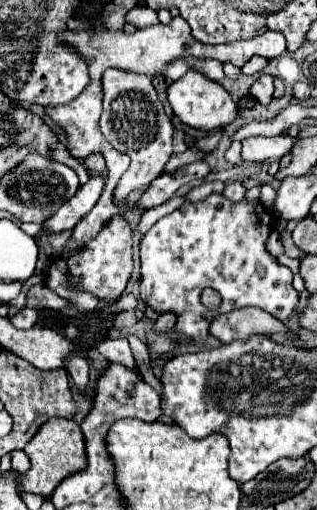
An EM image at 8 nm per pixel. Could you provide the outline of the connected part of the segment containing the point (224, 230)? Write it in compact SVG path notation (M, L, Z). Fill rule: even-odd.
M211 195L199 203L183 203L177 211L159 219L141 239L141 299L159 313L175 311L179 315L175 329L197 343L209 335L211 319L231 309L251 305L269 311L279 321L285 321L295 311L299 295L291 287L293 273L279 265L265 249L265 239L273 231L273 221L273 215L267 213L259 201L231 203L223 195ZM205 287L211 287L221 295L221 305L215 311L209 311L201 303L201 291Z

